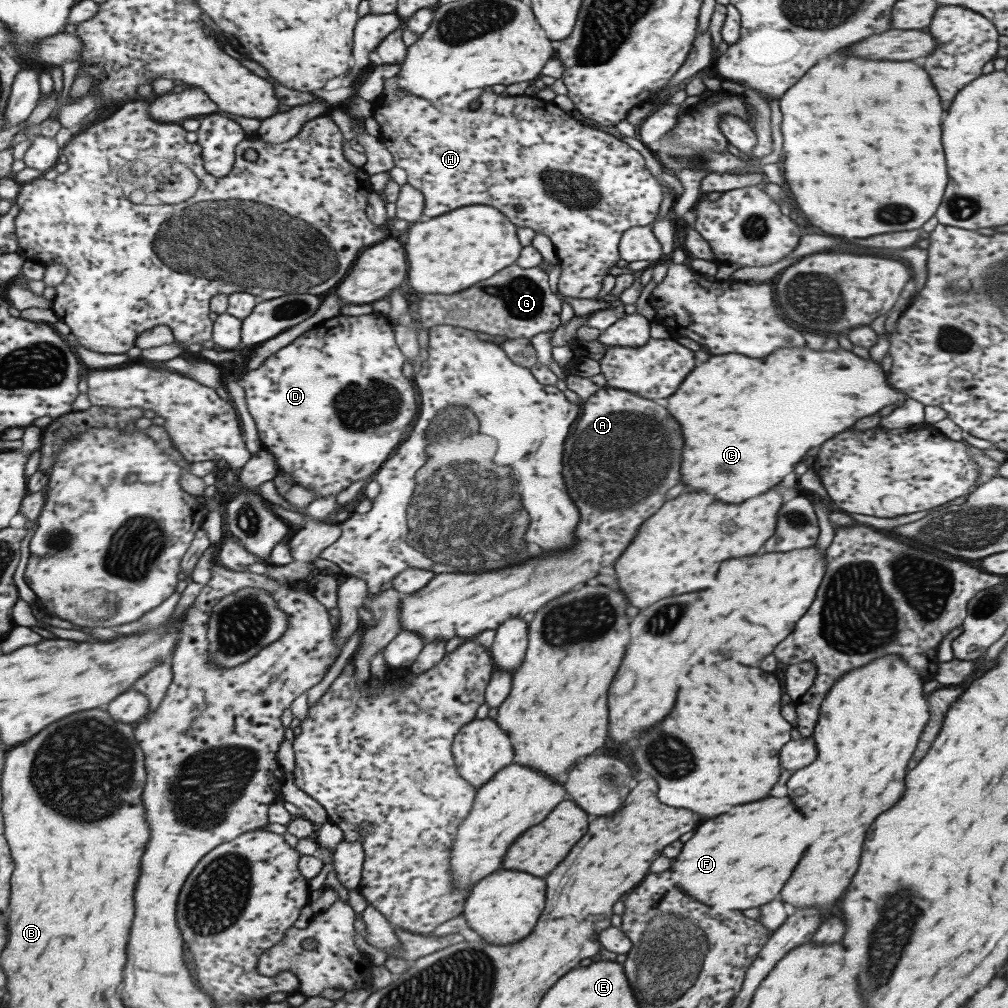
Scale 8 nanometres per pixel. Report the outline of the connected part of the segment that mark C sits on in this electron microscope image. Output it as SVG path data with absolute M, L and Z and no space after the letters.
M807 346L803 350L783 348L767 354L767 358L743 358L741 354L711 356L703 366L693 368L667 398L667 412L681 424L685 438L681 482L693 490L713 494L721 502L743 502L781 482L785 474L805 460L809 448L819 450L823 442L850 428L859 418L871 416L888 404L901 406L905 398L905 393L885 383L877 361L860 358L839 346L831 352L815 352Z

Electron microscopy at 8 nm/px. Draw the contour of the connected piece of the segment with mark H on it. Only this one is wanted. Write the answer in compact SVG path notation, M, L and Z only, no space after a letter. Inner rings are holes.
M395 75L382 82L382 93L374 101L373 120L380 126L380 132L377 138L382 145L391 153L394 166L403 168L406 172L406 183L418 190L424 199L422 215L424 218L433 218L439 214L445 214L449 210L459 209L461 206L483 205L491 206L511 222L516 228L530 228L535 234L547 236L555 249L557 264L561 268L559 278L557 279L557 291L561 296L571 296L571 298L589 298L597 296L601 290L601 281L608 274L609 268L615 266L618 255L618 242L625 230L635 226L650 225L659 212L659 205L663 202L663 190L657 183L649 170L643 163L643 157L639 151L630 148L627 143L620 141L616 137L588 127L580 121L573 119L563 110L555 106L552 101L543 101L534 95L517 96L497 96L487 90L467 90L457 96L451 96L451 93L443 95L441 98L429 101L409 93L404 93L398 87L399 77ZM477 100L478 108L469 109L469 102Z

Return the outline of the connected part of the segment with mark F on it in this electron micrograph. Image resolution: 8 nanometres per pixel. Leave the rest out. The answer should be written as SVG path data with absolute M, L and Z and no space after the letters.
M763 798L759 802L735 806L729 814L719 814L693 832L683 844L671 870L679 890L707 904L723 904L727 910L757 908L775 900L801 854L805 840L801 834L805 818L791 806L789 798Z

